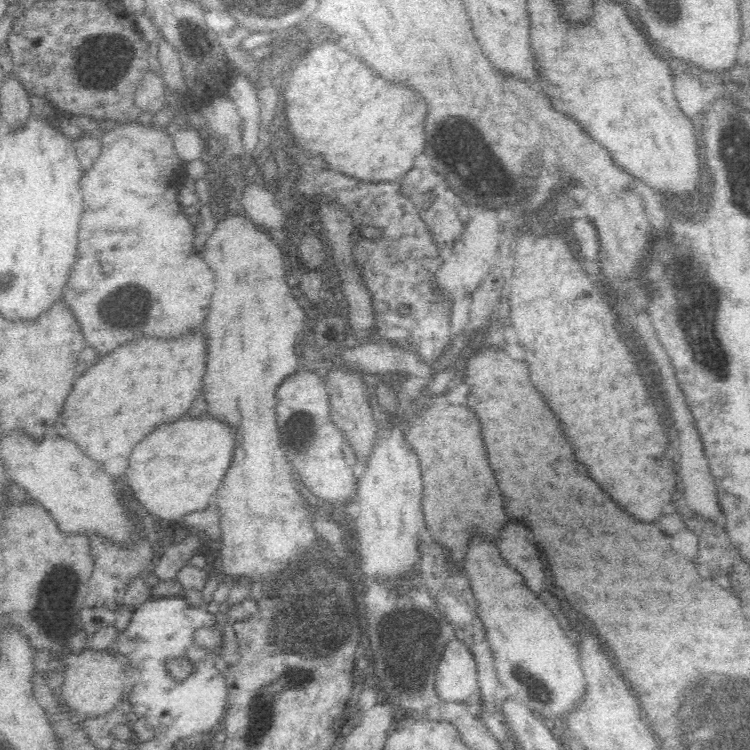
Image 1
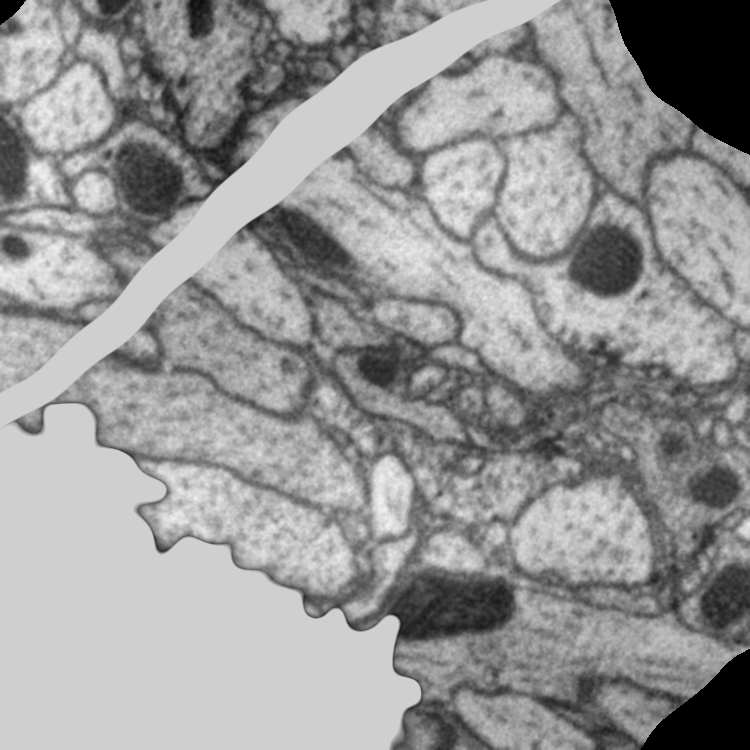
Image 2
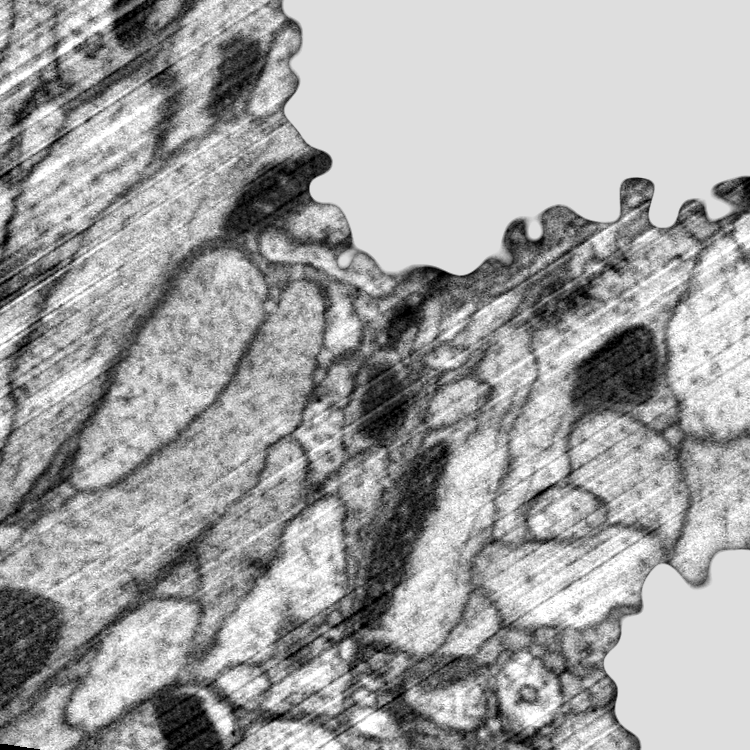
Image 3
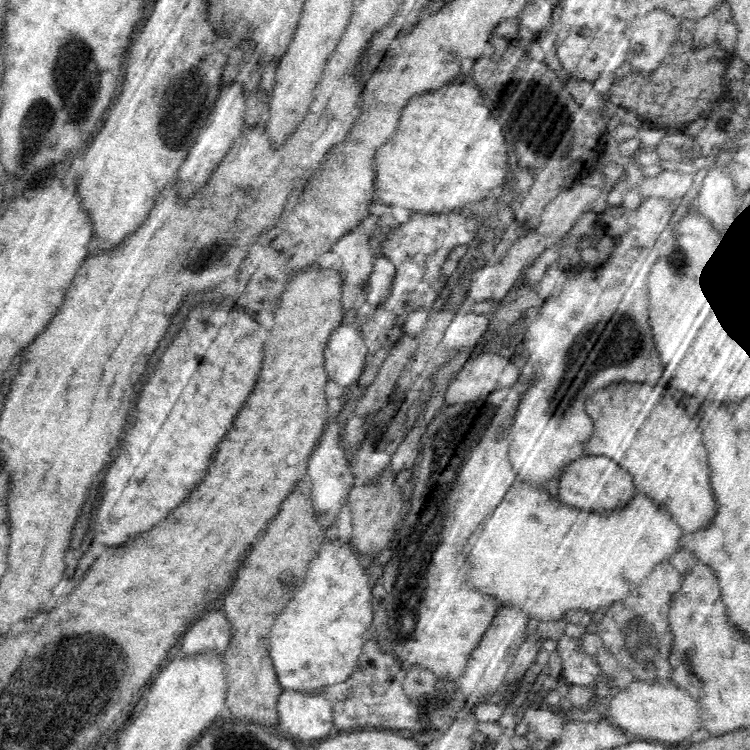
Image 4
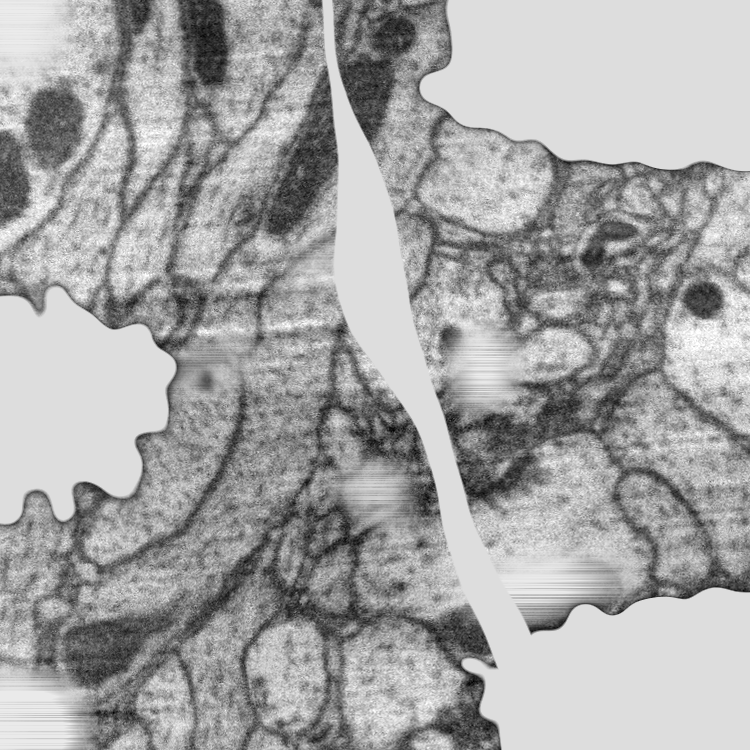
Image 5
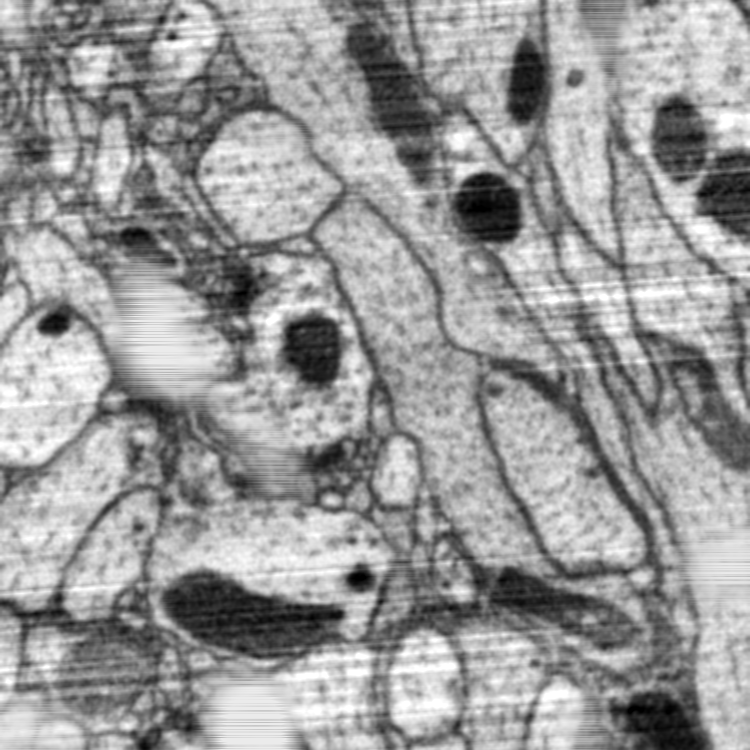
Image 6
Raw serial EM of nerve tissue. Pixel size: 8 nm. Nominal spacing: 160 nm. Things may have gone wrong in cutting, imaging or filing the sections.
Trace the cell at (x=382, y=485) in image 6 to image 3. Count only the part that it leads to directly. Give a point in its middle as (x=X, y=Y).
(x=341, y=329)

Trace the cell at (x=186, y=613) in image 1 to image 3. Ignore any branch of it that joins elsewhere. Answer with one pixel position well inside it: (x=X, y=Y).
(x=521, y=721)

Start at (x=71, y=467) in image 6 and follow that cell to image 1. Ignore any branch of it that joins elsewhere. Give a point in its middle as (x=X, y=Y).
(x=147, y=382)

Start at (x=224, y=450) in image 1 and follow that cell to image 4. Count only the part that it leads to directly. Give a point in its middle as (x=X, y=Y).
(x=592, y=484)

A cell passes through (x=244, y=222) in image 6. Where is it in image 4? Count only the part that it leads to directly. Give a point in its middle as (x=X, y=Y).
(x=447, y=154)

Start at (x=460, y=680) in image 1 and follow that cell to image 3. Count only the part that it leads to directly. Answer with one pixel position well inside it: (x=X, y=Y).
(x=243, y=685)

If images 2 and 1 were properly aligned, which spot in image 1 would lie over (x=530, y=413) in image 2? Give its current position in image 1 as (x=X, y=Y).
(x=288, y=256)

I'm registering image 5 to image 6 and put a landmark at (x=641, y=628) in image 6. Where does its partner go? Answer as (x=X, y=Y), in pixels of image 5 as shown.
(x=92, y=632)

